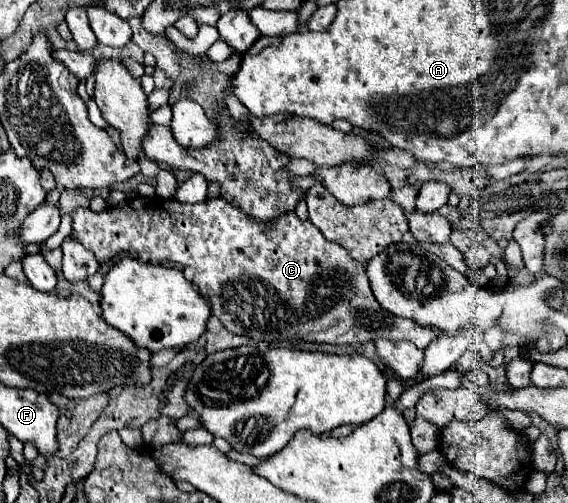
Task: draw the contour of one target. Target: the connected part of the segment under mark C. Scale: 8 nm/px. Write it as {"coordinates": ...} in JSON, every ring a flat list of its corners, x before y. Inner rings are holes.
{"coordinates":[[133,197,133,199,127,199,119,205,113,205,113,207,107,207,105,211,101,213,95,213,91,209,77,209,75,213,71,213,73,217,73,237,77,241,81,241,83,245,87,245,87,249,91,249,97,257,99,263,115,257,117,253,135,253,141,261,149,261,149,263,161,263,161,261,173,261,173,263,179,263,183,267,195,267,195,277,193,277,193,283,197,285,201,297,205,301,209,301,211,305,211,311,219,317,219,321,225,325,225,329,229,329,231,333,237,333,237,335,247,335,251,337,253,341,265,341,265,343,277,343,281,339,285,341,309,341,309,343,331,343,331,345,345,345,345,343,365,343,365,341,373,341,373,339,391,339,391,341,401,341,401,339,407,339,411,341,415,347,419,349,425,349,431,341,435,341,441,331,435,329,435,327,425,327,425,325,419,325,411,319,403,319,403,317,395,317,393,313,387,313,373,297,371,293,371,287,369,287,369,281,367,281,367,275,363,273,363,265,359,261,355,261,343,247,327,241,321,231,309,221,309,219,299,219,295,215,295,211,289,211,289,213,281,213,277,219,269,219,267,223,263,221,255,221,253,217,245,215,239,207,227,203,223,197,217,197,217,199,207,199,203,203,195,203,195,205,189,205,189,203,181,203,177,199,161,199,161,197]]}

